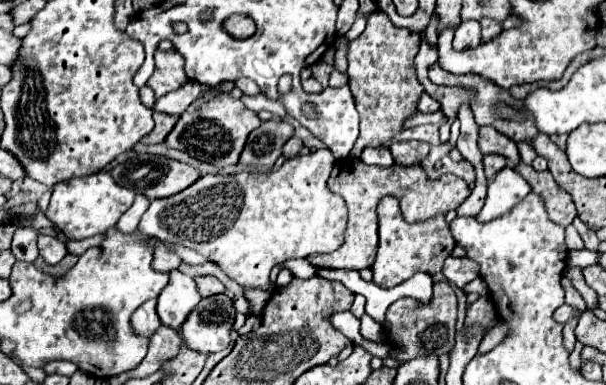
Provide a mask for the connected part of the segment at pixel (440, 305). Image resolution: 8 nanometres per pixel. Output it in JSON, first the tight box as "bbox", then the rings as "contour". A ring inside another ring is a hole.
{"bbox":[388,281,456,361],"contour":[[[442,281],[434,285],[434,295],[430,305],[418,305],[414,299],[400,299],[390,305],[388,315],[390,323],[390,337],[400,343],[402,347],[394,347],[394,355],[398,361],[410,361],[420,355],[442,355],[450,351],[450,345],[454,345],[454,325],[456,325],[456,295],[448,281]]]}

